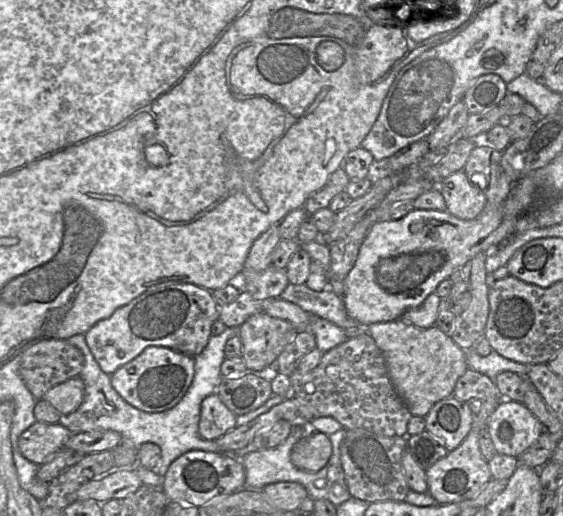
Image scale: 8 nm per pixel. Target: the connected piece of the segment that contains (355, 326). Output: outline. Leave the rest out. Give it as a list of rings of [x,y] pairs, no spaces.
[[[289,283],[281,299],[294,303],[313,316],[324,318],[346,330],[348,337],[368,333],[368,326],[350,317],[341,296],[325,289],[315,291],[304,284]]]

